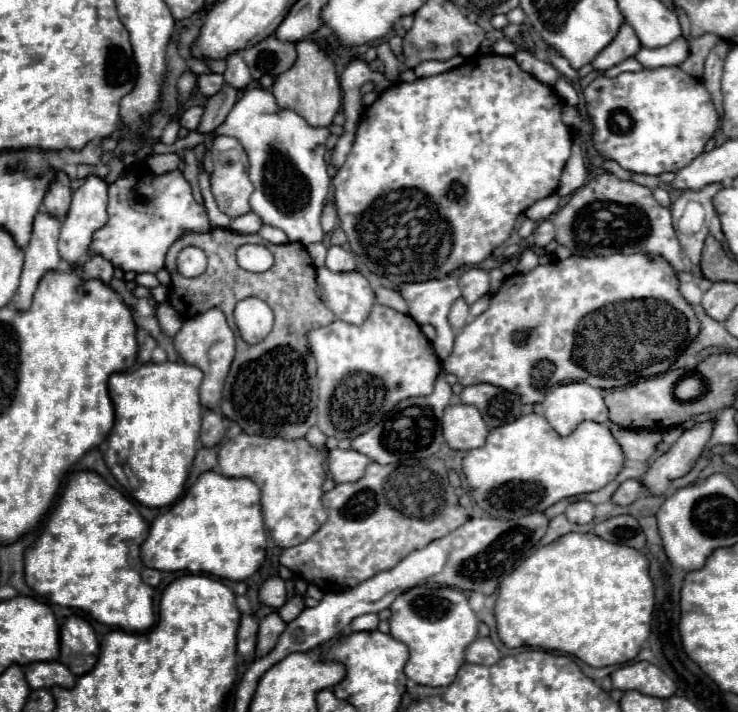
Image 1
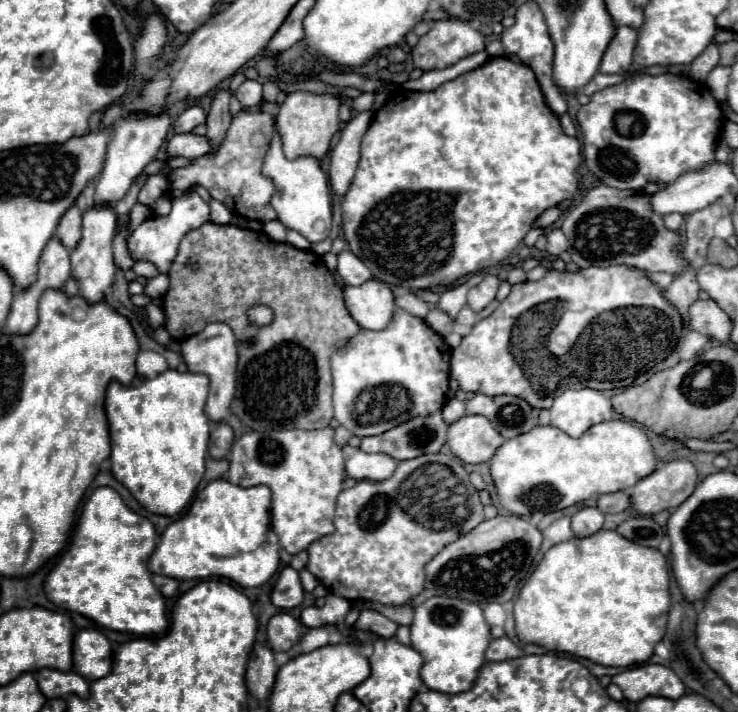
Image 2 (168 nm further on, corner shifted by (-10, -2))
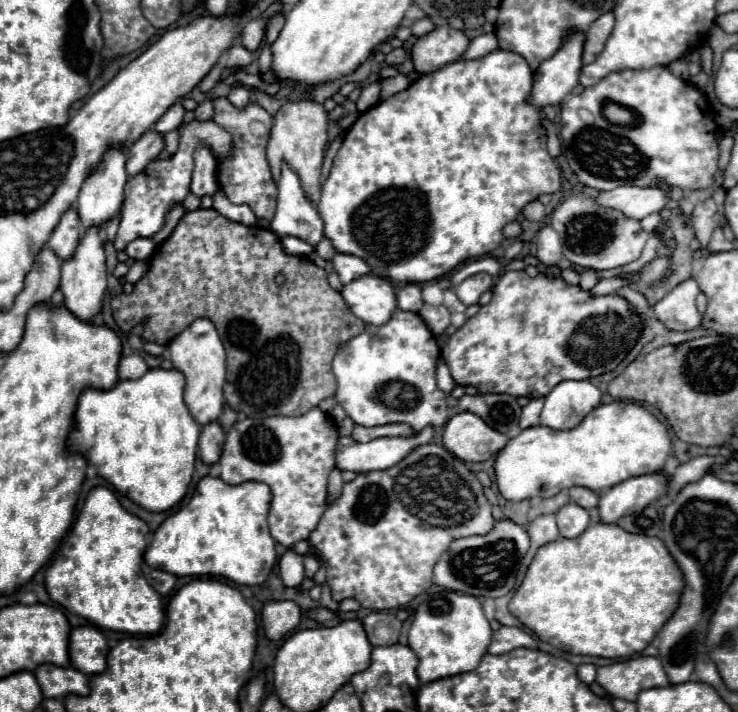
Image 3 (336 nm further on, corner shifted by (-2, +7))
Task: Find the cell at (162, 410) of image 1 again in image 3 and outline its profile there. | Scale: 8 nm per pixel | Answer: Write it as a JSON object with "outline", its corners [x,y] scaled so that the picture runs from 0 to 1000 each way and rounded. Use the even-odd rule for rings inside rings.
{"outline":[[[201,518],[190,532],[160,535],[144,549],[127,544],[114,546],[103,572],[103,597],[92,617],[95,631],[108,633],[141,673],[201,718],[228,718],[241,709],[260,676],[274,600],[263,591],[249,566],[249,538],[249,527],[241,518]]]}

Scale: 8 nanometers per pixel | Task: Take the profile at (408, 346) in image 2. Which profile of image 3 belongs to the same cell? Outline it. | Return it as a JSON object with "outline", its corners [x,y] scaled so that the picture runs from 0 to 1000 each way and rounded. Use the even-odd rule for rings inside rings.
{"outline":[[[537,434],[526,454],[520,456],[496,456],[493,468],[477,473],[455,493],[450,504],[450,524],[455,529],[453,563],[461,569],[469,583],[493,600],[523,597],[523,594],[553,594],[561,605],[569,605],[577,597],[599,600],[607,588],[607,563],[591,541],[591,510],[596,501],[596,487],[588,468],[572,451],[566,440]]]}

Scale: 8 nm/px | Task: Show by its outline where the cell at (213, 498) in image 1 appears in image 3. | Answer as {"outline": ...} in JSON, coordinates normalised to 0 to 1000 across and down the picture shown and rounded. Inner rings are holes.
{"outline":[[[274,670],[255,709],[236,718],[211,743],[195,788],[233,808],[293,808],[322,822],[352,822],[374,791],[374,760],[360,735],[366,684],[350,676],[309,681],[298,670]]]}

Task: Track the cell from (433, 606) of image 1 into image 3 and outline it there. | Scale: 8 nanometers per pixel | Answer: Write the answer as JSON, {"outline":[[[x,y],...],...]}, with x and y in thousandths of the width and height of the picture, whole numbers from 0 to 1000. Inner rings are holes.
{"outline":[[[599,830],[580,836],[564,853],[561,872],[553,886],[553,906],[569,926],[569,934],[564,940],[569,959],[583,959],[591,954],[645,940],[648,928],[653,926],[653,920],[664,906],[664,895],[667,883],[645,838],[618,830]]]}

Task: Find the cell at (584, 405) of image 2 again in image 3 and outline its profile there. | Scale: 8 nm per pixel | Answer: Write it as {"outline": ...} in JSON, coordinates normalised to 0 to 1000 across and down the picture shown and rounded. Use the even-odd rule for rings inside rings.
{"outline":[[[759,535],[759,541],[737,558],[732,597],[775,603],[813,569],[813,558],[813,546],[799,535]]]}

